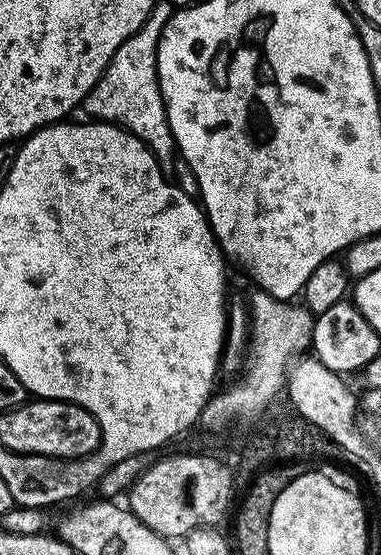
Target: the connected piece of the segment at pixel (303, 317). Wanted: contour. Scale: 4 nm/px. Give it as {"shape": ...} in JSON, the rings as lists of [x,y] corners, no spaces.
{"shape":[[[255,291],[249,300],[250,341],[242,373],[233,379],[235,381],[226,391],[212,394],[202,409],[200,427],[219,431],[230,423],[231,417],[249,417],[282,394],[287,371],[295,358],[306,352],[311,344],[314,325],[314,316],[302,304],[295,304],[299,303],[282,301],[268,293]]]}

